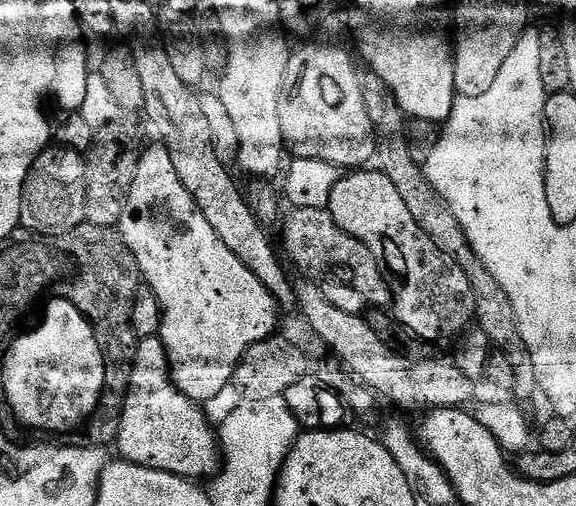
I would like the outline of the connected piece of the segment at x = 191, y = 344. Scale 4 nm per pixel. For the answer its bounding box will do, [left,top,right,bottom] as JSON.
[120,170,280,404]

